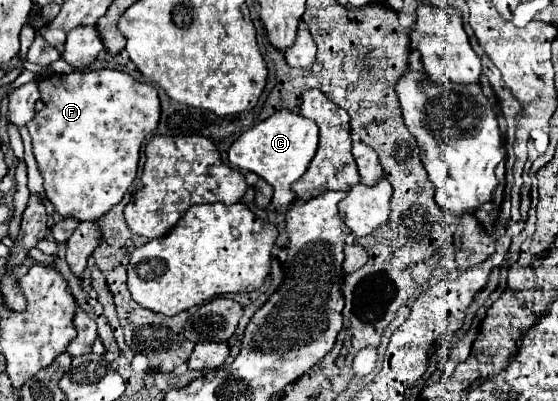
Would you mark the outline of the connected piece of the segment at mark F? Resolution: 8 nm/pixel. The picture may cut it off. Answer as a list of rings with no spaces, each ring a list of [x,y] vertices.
[[[74,70],[70,74],[54,74],[40,78],[44,110],[30,122],[32,152],[44,178],[44,190],[56,212],[78,220],[100,220],[114,204],[118,204],[136,178],[140,146],[144,138],[158,126],[160,100],[152,84],[142,84],[120,70]]]

